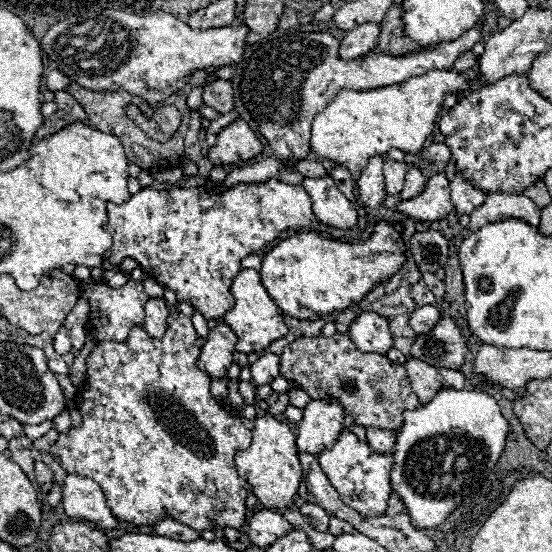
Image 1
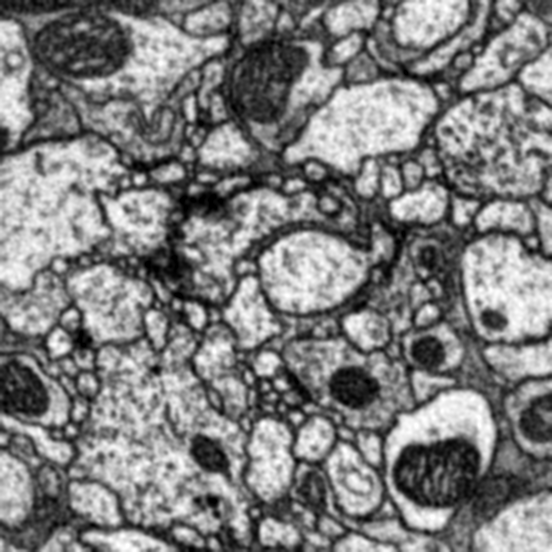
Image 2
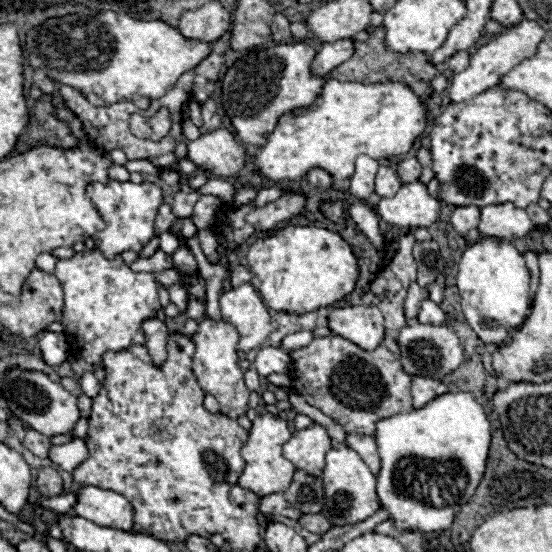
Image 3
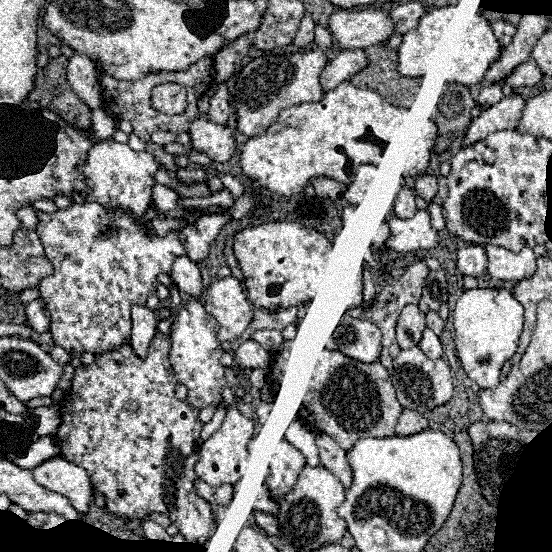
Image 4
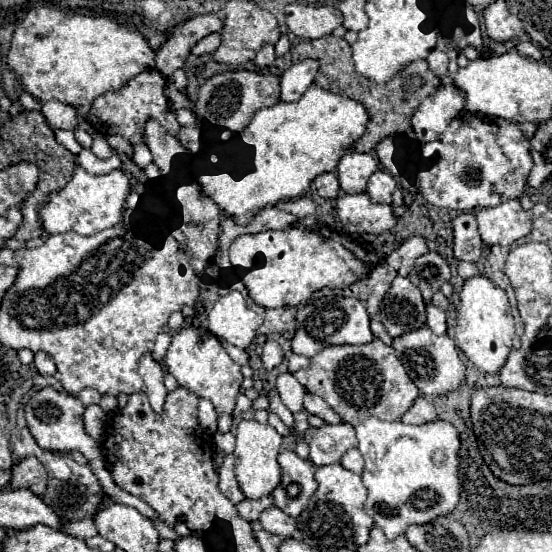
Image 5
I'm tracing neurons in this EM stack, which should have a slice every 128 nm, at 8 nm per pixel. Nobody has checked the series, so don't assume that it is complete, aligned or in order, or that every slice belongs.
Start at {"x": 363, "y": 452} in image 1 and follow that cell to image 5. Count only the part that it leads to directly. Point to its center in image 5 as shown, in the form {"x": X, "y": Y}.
{"x": 334, "y": 522}

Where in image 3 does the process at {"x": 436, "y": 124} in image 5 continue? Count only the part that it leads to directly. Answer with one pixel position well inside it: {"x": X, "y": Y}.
{"x": 499, "y": 57}

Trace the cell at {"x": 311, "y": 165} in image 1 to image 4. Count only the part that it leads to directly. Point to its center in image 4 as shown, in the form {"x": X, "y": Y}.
{"x": 328, "y": 188}

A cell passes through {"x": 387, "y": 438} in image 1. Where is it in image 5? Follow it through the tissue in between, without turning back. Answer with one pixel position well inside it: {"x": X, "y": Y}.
{"x": 352, "y": 461}

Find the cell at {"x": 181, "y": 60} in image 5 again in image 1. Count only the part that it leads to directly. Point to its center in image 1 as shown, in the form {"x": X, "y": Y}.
{"x": 222, "y": 13}

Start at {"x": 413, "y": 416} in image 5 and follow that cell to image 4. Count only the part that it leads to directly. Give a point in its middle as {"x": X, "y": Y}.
{"x": 410, "y": 422}

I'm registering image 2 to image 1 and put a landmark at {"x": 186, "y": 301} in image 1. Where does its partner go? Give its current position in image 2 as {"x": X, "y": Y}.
{"x": 186, "y": 301}

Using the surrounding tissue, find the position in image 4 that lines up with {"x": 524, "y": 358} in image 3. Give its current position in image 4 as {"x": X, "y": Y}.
{"x": 512, "y": 398}

